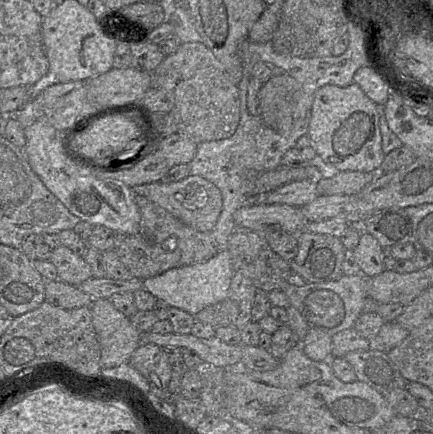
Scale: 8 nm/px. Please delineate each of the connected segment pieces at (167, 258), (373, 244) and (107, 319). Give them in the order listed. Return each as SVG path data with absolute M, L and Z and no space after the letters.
M135 195L135 202L140 212L139 228L133 234L115 234L115 246L113 248L134 278L145 280L172 268L205 263L218 253L217 242L212 231L200 232L190 228L146 197Z
M362 232L357 247L351 252L354 261L361 269L361 274L372 278L384 271L384 249L367 232Z
M93 299L90 311L100 345L101 370L128 362L141 343L141 333L108 299Z

